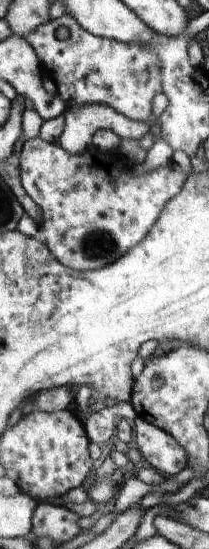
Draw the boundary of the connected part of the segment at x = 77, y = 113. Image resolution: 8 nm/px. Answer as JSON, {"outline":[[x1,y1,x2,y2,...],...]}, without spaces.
{"outline":[[96,103,67,107,63,115,65,127,57,142,70,154,78,154,91,146,91,136,98,129,110,129,120,138,138,140,152,131,151,122,133,121,111,106]]}

